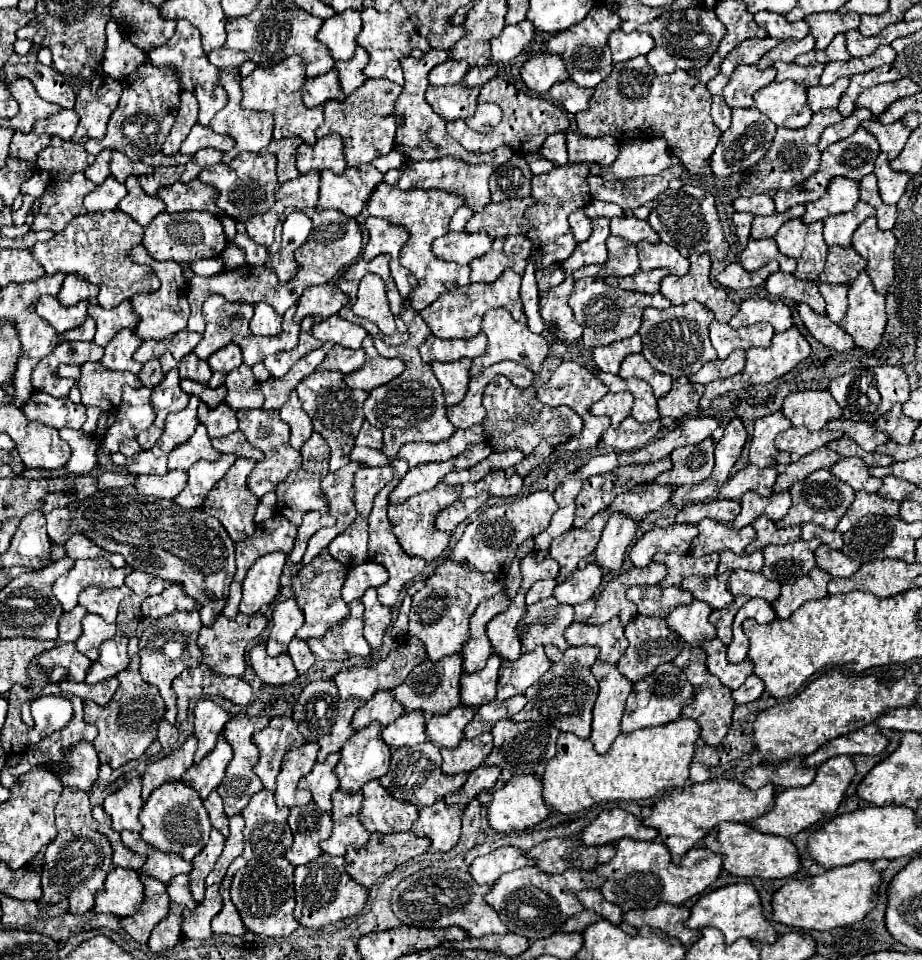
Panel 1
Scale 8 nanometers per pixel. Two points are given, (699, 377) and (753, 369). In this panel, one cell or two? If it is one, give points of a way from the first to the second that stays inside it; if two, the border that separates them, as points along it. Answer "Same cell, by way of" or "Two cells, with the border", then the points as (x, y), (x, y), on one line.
Two cells, with the border (704, 385), (739, 374), (744, 369), (746, 351)

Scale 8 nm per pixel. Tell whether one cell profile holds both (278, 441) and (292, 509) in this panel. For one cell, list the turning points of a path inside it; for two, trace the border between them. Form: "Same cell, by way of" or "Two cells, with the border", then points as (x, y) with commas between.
Two cells, with the border (275, 491), (276, 486), (279, 486), (279, 483), (288, 477), (288, 474), (299, 470), (300, 466), (302, 466), (300, 451)

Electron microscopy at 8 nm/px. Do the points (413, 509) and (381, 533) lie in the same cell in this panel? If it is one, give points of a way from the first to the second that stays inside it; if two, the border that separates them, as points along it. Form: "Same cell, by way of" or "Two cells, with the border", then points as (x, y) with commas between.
Two cells, with the border (389, 501), (387, 517), (401, 549), (404, 549), (406, 554), (423, 558), (425, 561)

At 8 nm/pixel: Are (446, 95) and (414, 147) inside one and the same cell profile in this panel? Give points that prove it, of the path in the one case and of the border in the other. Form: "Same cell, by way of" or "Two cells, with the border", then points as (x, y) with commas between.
Two cells, with the border (429, 85), (425, 93), (425, 99), (432, 107), (432, 110), (444, 118), (447, 123)

